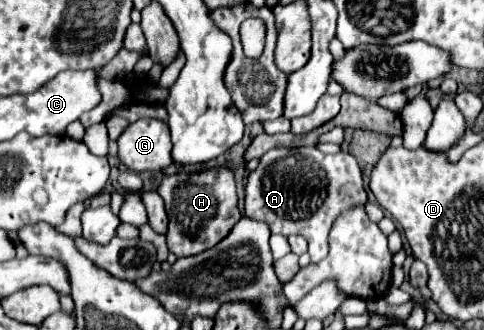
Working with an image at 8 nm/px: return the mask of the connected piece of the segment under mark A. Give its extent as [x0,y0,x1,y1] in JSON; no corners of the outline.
[244,147,368,263]

